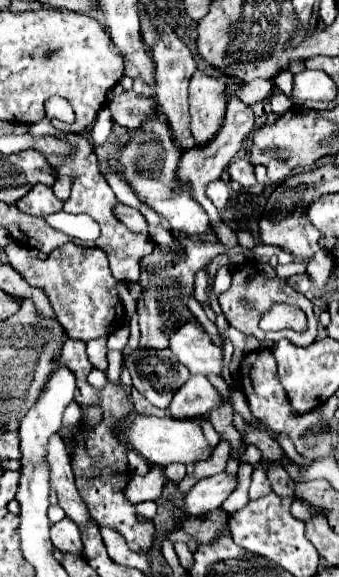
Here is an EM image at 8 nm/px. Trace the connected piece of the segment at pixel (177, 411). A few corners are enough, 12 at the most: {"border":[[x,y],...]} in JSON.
{"border":[[205,376],[175,392],[169,416],[201,418],[221,396]]}

